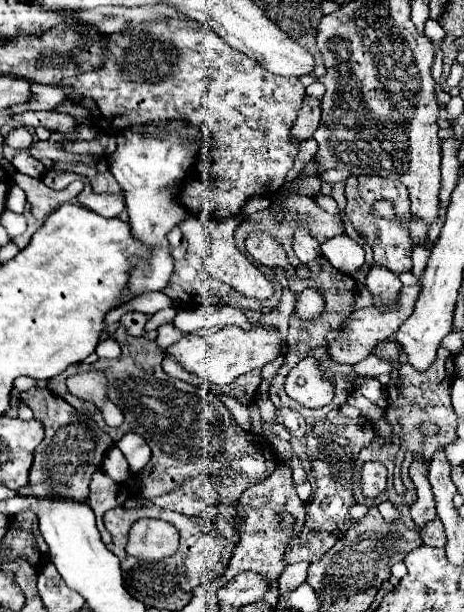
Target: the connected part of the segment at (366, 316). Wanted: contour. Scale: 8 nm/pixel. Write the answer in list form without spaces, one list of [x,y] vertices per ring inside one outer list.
[[[419,282],[415,286],[405,286],[399,294],[399,306],[391,308],[391,312],[375,312],[375,308],[363,308],[363,310],[355,310],[353,314],[349,314],[349,318],[341,324],[341,328],[335,332],[329,332],[325,336],[325,346],[327,346],[327,354],[333,362],[339,364],[357,364],[361,360],[365,360],[371,352],[371,348],[385,338],[391,338],[395,334],[395,328],[399,328],[399,324],[403,324],[403,320],[407,320],[407,312],[411,312],[411,304],[415,304],[415,296],[419,294]]]

